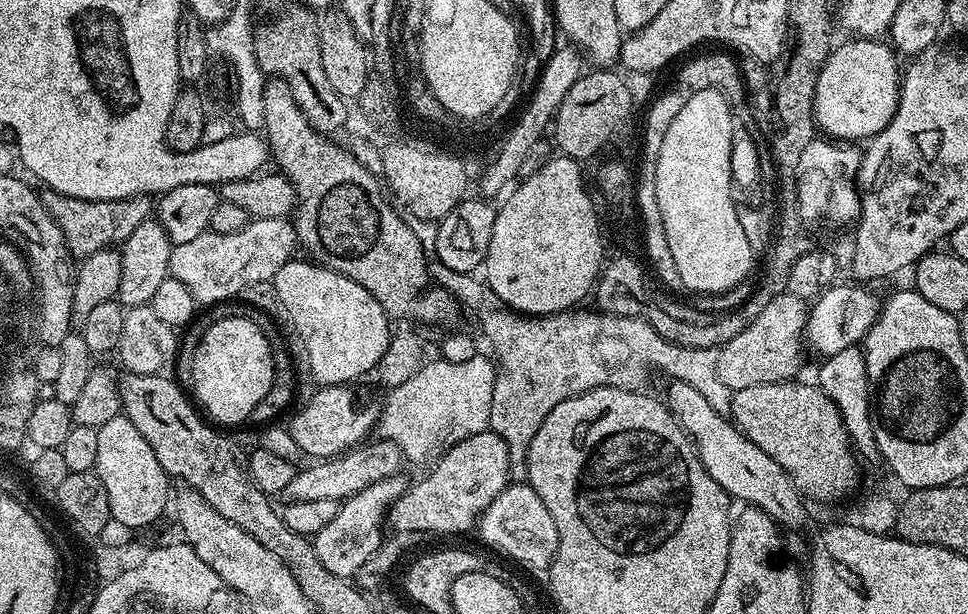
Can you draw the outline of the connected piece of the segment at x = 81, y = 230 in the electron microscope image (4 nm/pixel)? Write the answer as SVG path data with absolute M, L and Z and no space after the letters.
M48 190L42 199L50 218L54 218L62 230L68 251L76 258L90 256L112 245L123 245L124 240L130 238L130 234L134 234L141 222L150 216L150 200L146 196L129 200L79 200Z

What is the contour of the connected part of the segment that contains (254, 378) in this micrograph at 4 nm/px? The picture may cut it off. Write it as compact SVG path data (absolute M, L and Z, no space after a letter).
M225 315L219 319L201 334L192 352L190 392L195 403L217 420L212 419L217 425L240 424L251 417L254 406L270 392L275 358L266 334L252 320Z

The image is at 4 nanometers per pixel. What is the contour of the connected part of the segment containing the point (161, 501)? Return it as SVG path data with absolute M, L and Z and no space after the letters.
M121 414L110 418L102 427L96 429L98 434L98 458L95 473L100 477L102 486L106 486L106 498L110 498L112 520L124 528L144 528L152 524L170 504L170 477L162 470L162 462L154 458L150 442L138 434L134 422Z

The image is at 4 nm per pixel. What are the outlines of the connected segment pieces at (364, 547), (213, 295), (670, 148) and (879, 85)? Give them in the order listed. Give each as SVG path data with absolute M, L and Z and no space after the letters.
M397 474L366 486L358 494L354 494L349 500L343 501L337 507L334 518L322 526L322 530L314 537L314 545L318 558L323 566L326 566L331 574L345 578L355 577L356 571L378 550L382 539L382 531L386 524L386 517L392 503L403 494L406 487L406 480L403 475Z
M249 219L242 230L234 234L203 232L190 242L182 242L173 247L168 271L171 279L182 282L186 290L196 299L197 305L219 305L222 300L239 297L240 291L254 282L270 282L282 270L282 266L293 259L297 251L295 227L287 219Z
M717 88L698 90L698 94L678 110L674 122L670 122L666 138L662 138L662 150L658 150L658 210L662 210L662 226L666 226L666 242L674 263L678 265L680 283L692 292L728 292L738 287L752 268L752 244L736 213L732 191L732 108L733 105Z
M848 38L845 44L837 43L832 53L826 58L818 74L818 86L814 94L812 115L814 124L821 128L823 135L840 142L867 141L878 135L894 118L900 101L902 83L901 65L896 65L897 53L880 38Z

